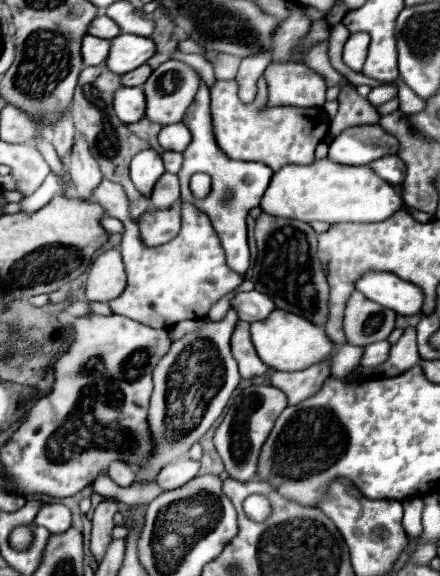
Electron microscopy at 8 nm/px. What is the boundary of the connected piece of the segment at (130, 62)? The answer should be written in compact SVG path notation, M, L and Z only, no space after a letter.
M122 34L112 40L112 52L108 54L108 68L116 74L126 74L148 62L156 52L156 44L150 38L136 34Z

